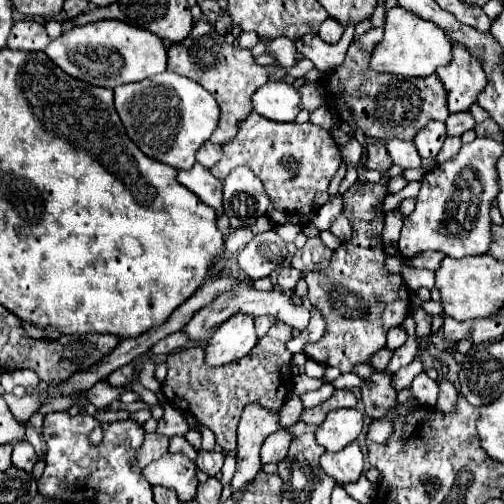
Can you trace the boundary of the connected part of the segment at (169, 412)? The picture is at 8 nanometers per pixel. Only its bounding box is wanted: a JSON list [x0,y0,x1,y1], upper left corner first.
[156,403,188,437]

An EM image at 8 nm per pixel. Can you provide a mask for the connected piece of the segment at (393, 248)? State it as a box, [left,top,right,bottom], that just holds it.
[382,211,404,259]

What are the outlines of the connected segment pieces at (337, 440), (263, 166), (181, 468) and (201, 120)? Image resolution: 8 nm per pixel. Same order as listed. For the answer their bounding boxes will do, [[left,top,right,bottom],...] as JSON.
[[316,409,362,451],[210,111,342,225],[142,453,196,503],[114,71,220,169]]

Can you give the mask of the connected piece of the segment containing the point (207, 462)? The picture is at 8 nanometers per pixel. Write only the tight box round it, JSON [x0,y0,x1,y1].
[198,451,226,475]

